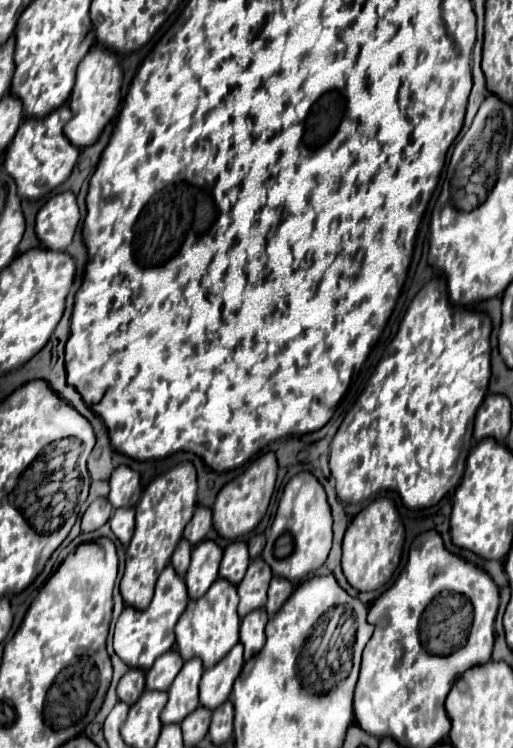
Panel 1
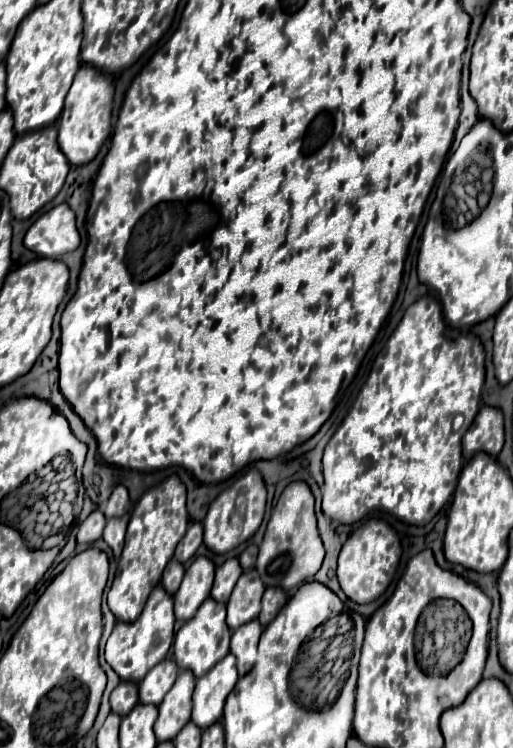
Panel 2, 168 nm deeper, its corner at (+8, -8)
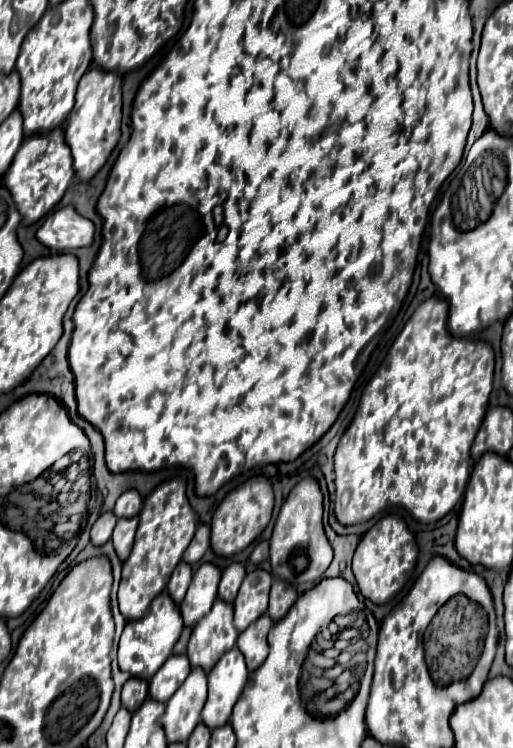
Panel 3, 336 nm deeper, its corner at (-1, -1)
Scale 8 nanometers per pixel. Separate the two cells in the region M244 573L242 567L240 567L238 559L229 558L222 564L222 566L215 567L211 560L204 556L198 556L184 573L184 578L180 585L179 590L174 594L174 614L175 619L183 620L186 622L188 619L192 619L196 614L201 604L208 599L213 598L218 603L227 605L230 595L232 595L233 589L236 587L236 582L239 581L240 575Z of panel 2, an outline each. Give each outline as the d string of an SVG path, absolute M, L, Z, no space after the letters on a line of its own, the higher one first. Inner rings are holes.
M198 556L184 573L179 590L174 594L175 619L192 619L201 604L211 597L215 579L215 565L204 556Z
M229 558L222 566L215 567L215 579L211 589L211 598L218 603L227 605L236 582L239 581L240 575L244 573L240 567L238 559Z

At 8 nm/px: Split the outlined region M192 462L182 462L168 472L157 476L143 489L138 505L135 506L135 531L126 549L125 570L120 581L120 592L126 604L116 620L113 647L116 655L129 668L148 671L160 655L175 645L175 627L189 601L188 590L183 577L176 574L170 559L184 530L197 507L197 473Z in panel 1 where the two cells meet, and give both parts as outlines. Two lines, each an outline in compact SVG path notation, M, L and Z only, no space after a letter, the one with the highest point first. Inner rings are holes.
M182 462L157 476L143 489L135 506L135 531L126 549L125 570L120 581L124 602L136 610L148 608L157 578L170 563L174 549L197 507L197 473L192 462Z
M168 563L162 570L155 585L152 600L144 610L136 610L126 605L114 628L113 647L116 655L129 668L148 671L160 655L165 654L175 645L175 627L188 604L188 590L183 577L176 574Z

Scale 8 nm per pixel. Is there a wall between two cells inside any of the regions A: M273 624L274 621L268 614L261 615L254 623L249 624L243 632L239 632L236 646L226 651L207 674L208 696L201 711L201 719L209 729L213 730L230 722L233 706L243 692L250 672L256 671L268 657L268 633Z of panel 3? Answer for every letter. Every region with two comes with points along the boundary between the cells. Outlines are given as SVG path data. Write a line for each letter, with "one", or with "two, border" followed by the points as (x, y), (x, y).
A: two, border (236, 645), (243, 656), (246, 668), (250, 671)

